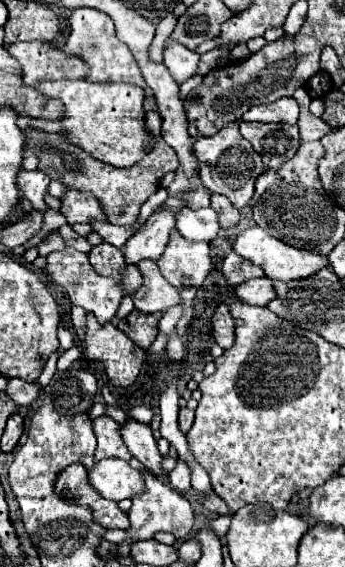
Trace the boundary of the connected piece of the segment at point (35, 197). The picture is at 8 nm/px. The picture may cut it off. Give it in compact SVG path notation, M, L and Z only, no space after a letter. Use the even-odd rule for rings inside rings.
M23 171L17 177L17 185L23 191L23 195L31 201L33 209L37 211L47 211L49 207L43 201L43 195L47 193L47 185L49 185L49 177L43 171Z

